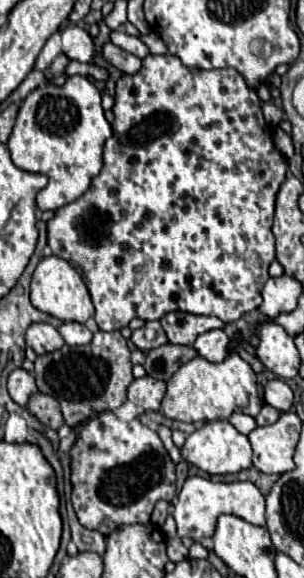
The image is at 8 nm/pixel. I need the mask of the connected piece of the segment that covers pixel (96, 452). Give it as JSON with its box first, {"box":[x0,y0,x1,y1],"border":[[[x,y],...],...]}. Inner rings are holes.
{"box":[69,412,175,534],"border":[[[99,412],[95,418],[89,418],[79,434],[75,444],[69,450],[71,454],[71,502],[79,522],[89,530],[99,530],[101,534],[111,534],[117,526],[123,524],[149,524],[155,502],[171,502],[175,496],[175,464],[163,448],[161,438],[153,428],[133,418],[131,422],[119,420],[113,412]]]}

